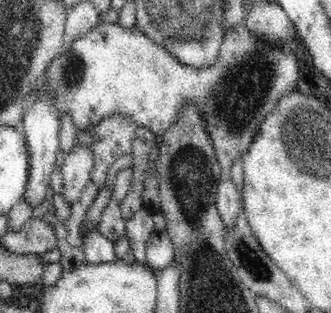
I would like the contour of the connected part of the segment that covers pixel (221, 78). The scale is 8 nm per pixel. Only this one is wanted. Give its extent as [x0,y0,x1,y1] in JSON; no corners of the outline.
[37,19,301,230]

